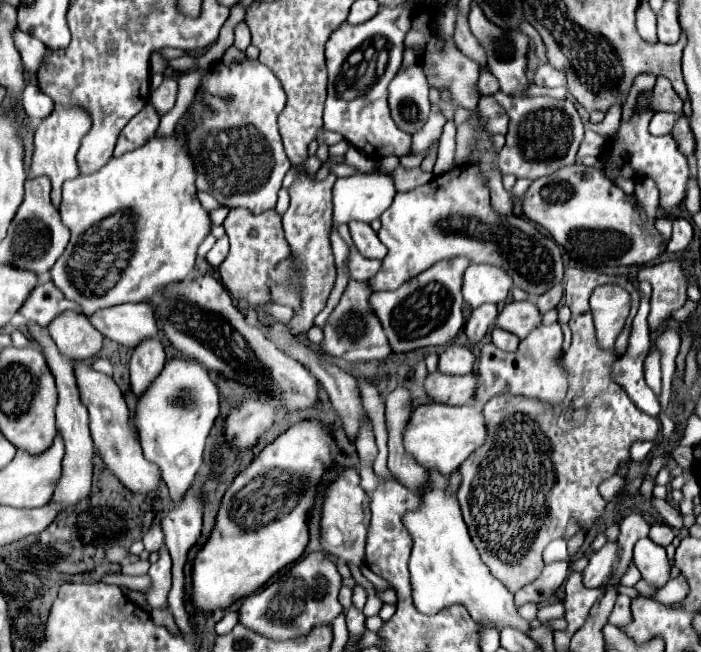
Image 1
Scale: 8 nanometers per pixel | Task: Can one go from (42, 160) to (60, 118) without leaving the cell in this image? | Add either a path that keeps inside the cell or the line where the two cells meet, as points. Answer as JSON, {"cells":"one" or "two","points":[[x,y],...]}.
{"cells":"one","points":[[58,144]]}

